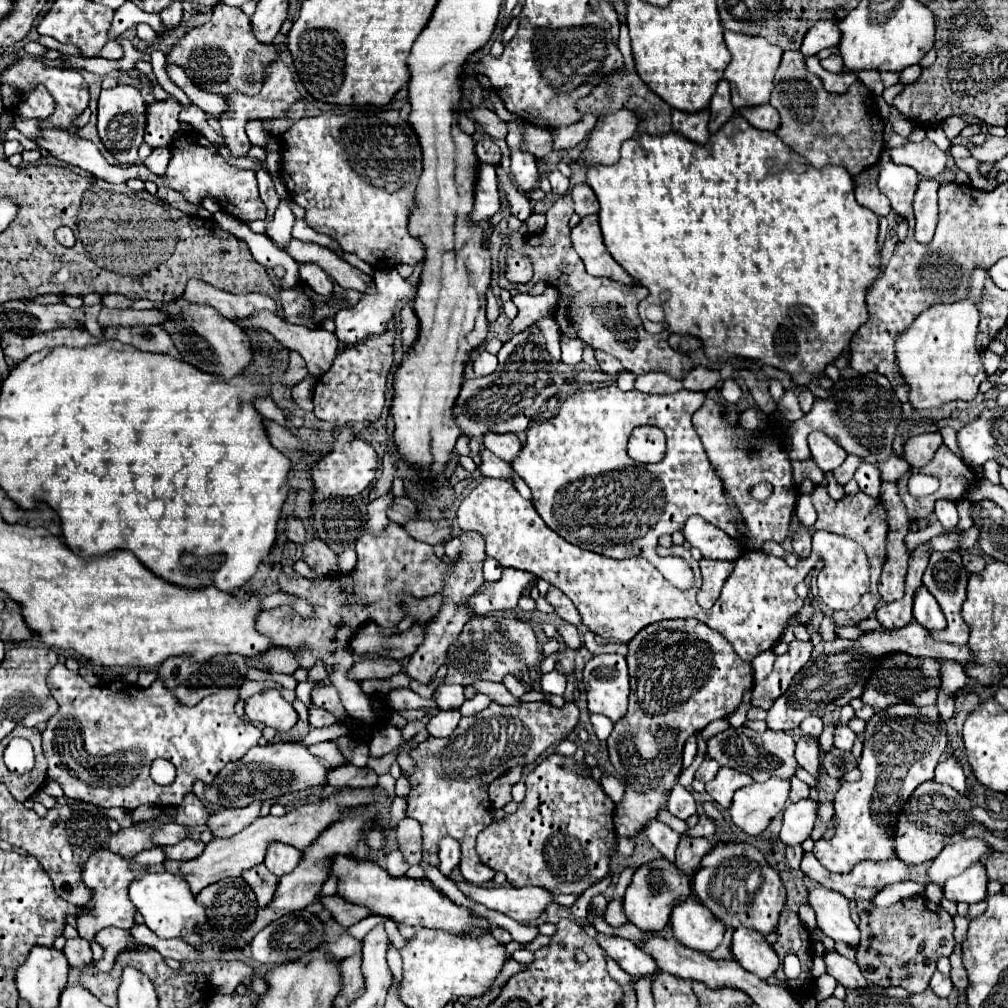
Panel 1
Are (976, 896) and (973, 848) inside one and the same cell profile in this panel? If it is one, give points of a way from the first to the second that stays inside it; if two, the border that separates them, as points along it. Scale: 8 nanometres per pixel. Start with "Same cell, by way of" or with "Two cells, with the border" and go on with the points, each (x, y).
Two cells, with the border (944, 890), (946, 882), (948, 880), (951, 880), (953, 877), (956, 877), (957, 875), (963, 874), (963, 871), (966, 871), (973, 863), (980, 862)

